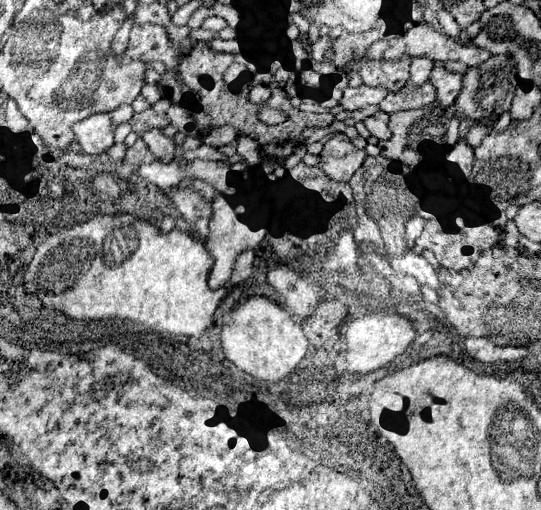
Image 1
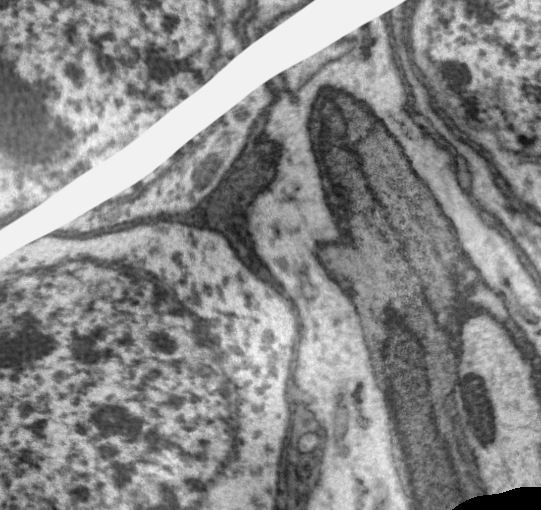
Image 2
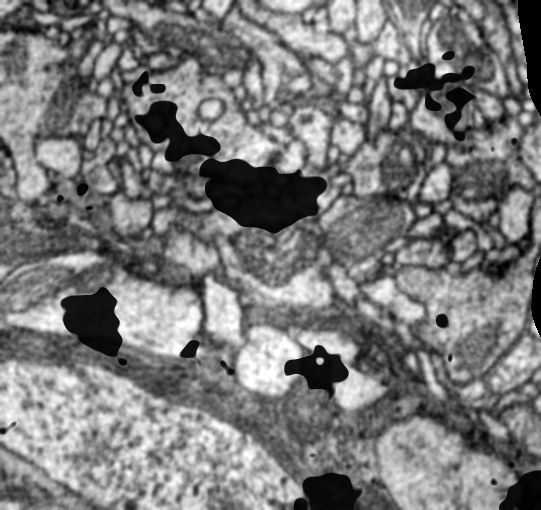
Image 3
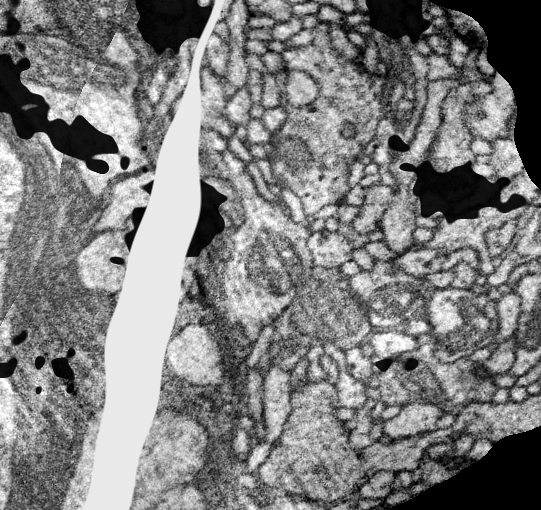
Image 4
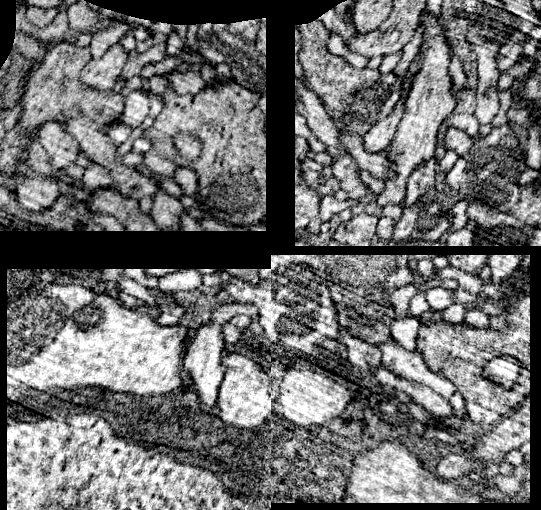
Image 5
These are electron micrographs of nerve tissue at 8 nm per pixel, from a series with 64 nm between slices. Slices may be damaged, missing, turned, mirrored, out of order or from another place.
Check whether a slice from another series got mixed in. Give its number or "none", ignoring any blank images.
2

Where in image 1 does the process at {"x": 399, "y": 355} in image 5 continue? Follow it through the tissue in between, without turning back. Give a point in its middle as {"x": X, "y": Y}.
{"x": 415, "y": 266}

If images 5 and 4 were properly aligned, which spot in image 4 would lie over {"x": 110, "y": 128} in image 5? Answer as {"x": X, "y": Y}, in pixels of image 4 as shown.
{"x": 258, "y": 18}

